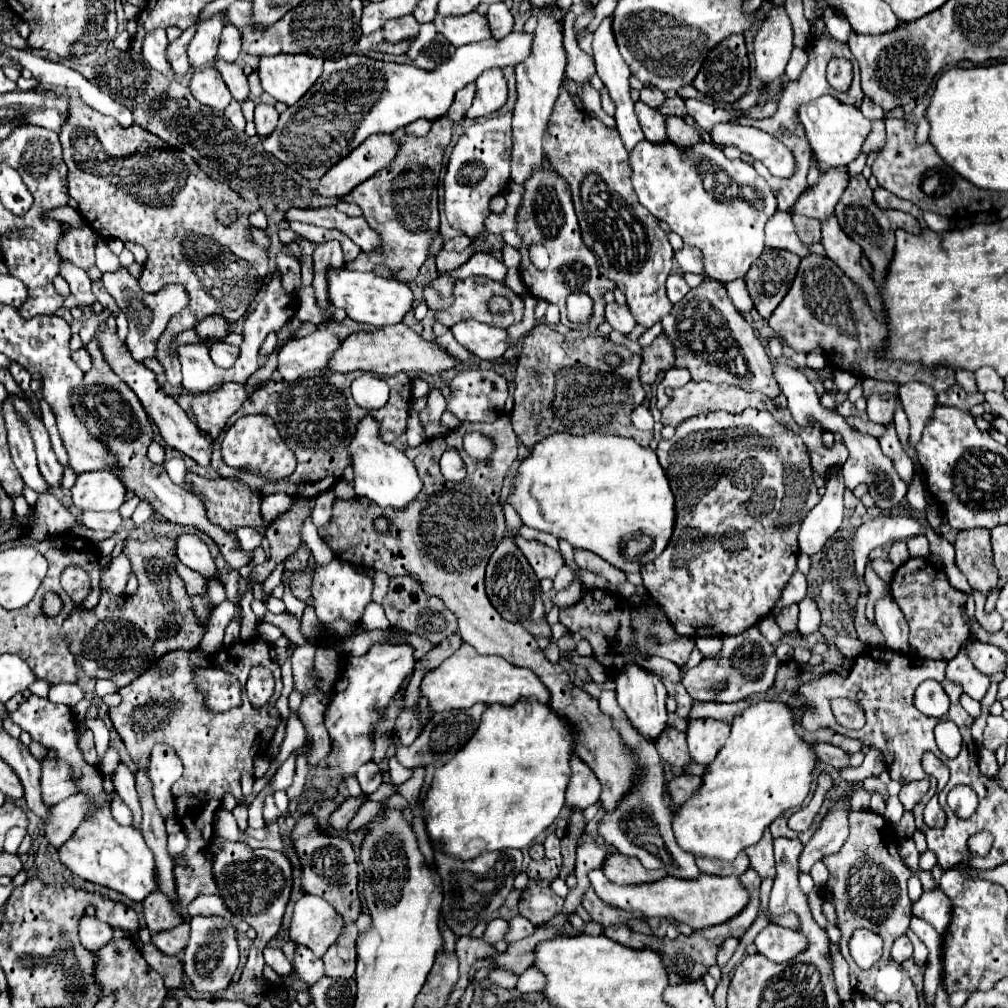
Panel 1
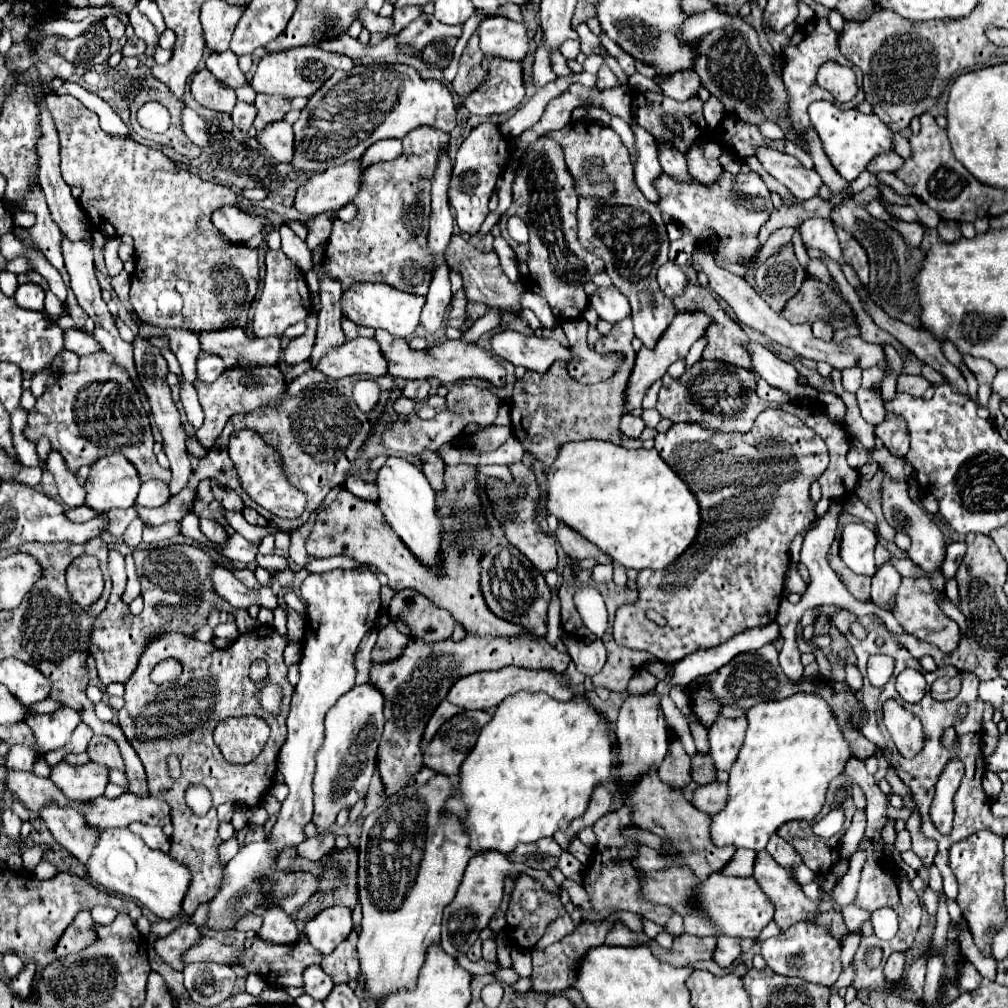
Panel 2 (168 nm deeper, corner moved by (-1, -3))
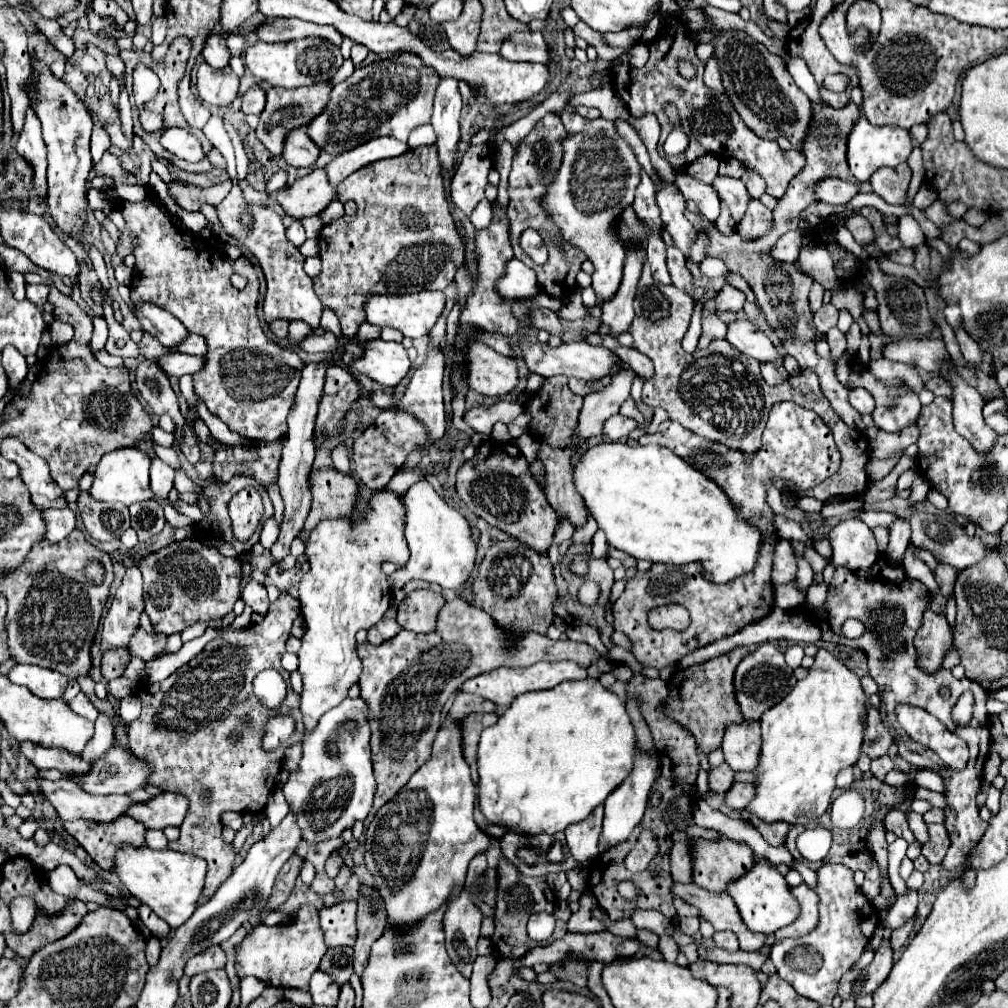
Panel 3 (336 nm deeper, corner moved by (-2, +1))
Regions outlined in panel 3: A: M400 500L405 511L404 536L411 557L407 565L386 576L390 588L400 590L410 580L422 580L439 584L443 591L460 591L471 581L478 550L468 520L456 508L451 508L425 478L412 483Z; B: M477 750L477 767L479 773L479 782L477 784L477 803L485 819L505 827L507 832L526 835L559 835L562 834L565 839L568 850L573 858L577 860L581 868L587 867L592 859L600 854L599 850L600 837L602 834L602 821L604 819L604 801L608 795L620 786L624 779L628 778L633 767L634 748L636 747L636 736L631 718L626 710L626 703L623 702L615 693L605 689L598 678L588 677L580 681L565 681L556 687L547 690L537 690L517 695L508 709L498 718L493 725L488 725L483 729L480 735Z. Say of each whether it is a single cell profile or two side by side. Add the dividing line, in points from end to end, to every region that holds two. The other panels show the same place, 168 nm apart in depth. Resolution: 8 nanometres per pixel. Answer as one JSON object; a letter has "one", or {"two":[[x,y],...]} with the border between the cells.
{"A":"one","B":{"two":[[603,804],[599,804],[580,821],[570,823],[563,830],[562,834]]}}

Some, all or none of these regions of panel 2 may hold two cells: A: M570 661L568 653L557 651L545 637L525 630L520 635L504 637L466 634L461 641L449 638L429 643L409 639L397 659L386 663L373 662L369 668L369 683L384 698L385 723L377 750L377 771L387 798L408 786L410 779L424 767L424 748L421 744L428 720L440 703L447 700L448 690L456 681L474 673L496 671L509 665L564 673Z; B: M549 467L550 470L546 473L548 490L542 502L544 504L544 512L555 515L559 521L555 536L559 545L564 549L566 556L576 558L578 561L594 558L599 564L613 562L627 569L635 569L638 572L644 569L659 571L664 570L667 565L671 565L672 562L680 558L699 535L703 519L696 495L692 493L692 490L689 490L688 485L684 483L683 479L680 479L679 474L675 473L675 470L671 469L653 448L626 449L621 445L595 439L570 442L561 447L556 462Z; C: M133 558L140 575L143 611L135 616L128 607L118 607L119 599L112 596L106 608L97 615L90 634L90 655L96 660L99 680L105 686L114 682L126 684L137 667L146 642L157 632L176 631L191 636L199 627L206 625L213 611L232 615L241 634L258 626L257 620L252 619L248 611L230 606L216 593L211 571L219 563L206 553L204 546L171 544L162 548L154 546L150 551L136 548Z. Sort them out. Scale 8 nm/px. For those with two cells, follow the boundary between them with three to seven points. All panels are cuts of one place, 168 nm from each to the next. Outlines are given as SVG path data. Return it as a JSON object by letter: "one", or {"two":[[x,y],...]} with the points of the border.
{"A":"one","B":{"two":[[559,522],[565,522],[593,542],[611,561]]},"C":"one"}

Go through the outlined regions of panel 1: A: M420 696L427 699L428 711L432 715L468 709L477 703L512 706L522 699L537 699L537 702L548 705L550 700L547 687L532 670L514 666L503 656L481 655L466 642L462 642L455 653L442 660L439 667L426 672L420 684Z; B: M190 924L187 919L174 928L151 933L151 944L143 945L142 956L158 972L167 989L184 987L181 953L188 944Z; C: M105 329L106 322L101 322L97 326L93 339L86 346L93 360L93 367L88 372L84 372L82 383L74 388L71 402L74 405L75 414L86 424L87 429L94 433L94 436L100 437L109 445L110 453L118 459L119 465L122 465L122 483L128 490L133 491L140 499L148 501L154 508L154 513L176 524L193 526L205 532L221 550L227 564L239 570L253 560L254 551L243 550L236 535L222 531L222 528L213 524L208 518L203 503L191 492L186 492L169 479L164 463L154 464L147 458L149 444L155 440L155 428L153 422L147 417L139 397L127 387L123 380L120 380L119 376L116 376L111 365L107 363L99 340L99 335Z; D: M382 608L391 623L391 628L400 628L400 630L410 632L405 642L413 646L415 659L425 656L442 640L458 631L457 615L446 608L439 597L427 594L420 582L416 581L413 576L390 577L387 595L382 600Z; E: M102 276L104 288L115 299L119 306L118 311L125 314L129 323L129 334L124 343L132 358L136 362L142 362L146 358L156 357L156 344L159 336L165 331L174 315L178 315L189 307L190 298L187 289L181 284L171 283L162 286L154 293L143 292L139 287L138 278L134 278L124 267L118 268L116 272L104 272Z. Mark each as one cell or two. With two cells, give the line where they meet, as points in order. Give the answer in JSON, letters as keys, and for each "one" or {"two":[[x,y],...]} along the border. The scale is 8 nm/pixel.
{"A":"one","B":{"two":[[152,942],[164,953],[180,956]]},"C":"one","D":{"two":[[410,633],[426,637],[436,644]]},"E":"one"}

